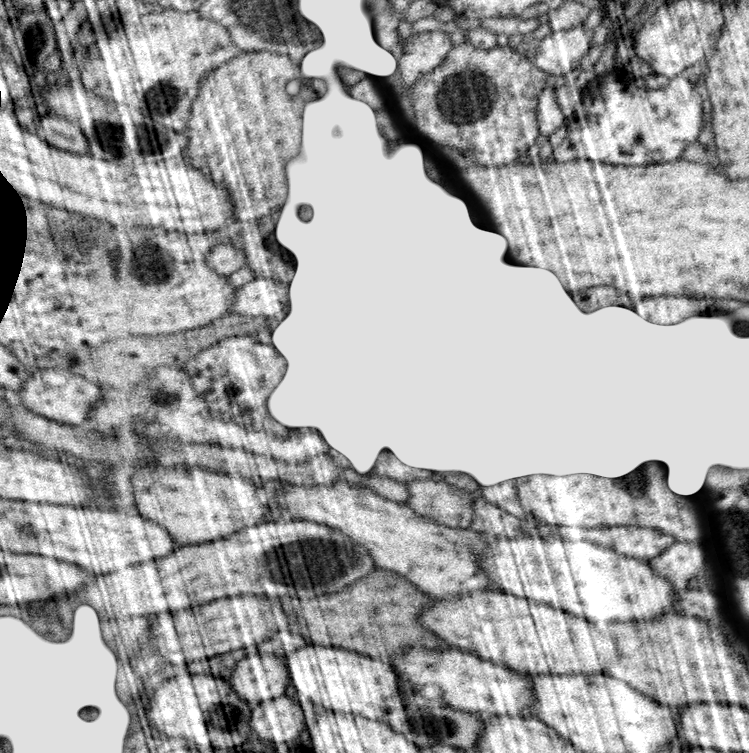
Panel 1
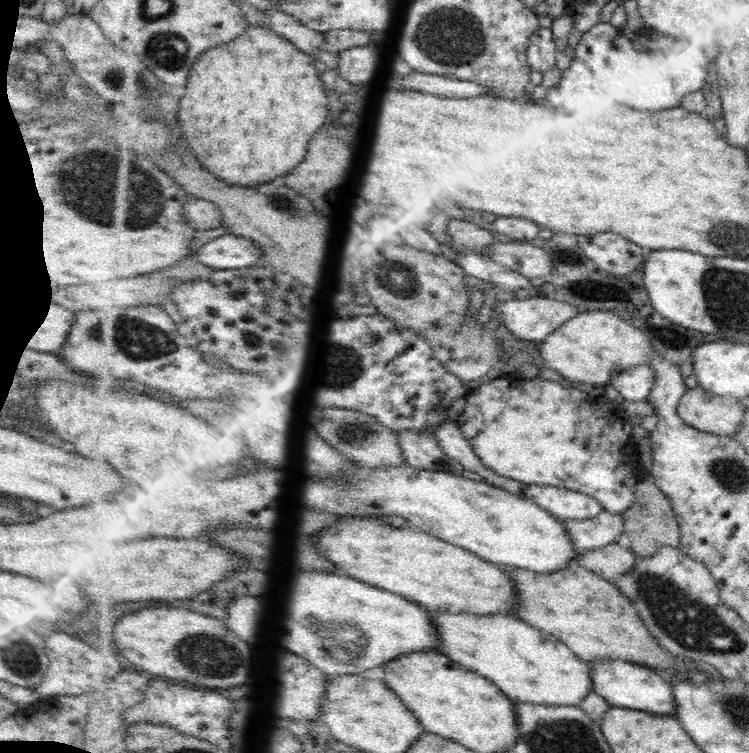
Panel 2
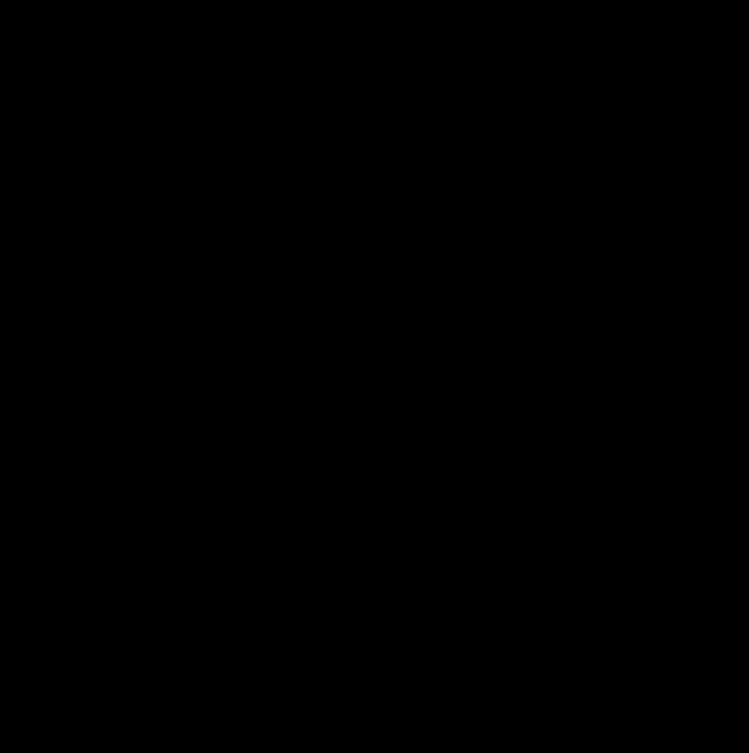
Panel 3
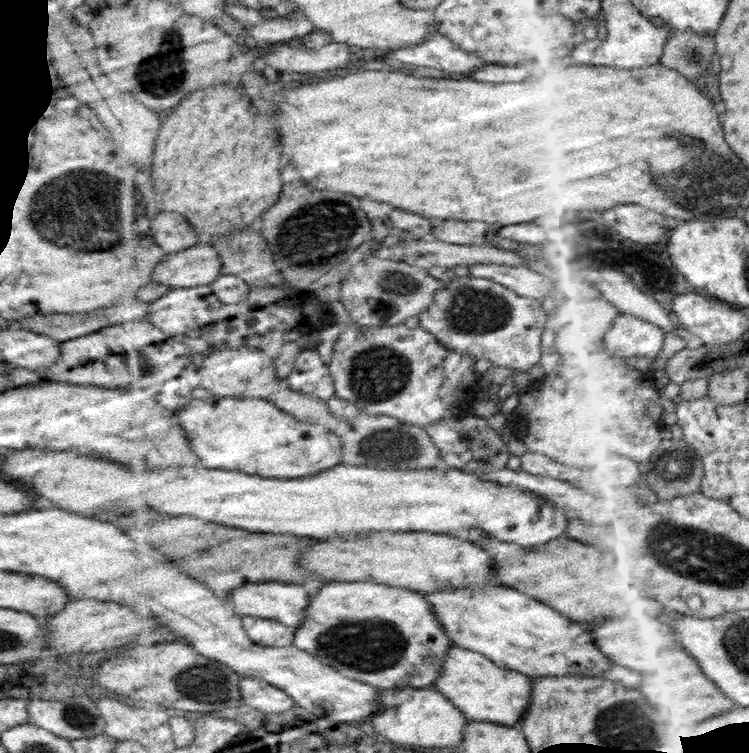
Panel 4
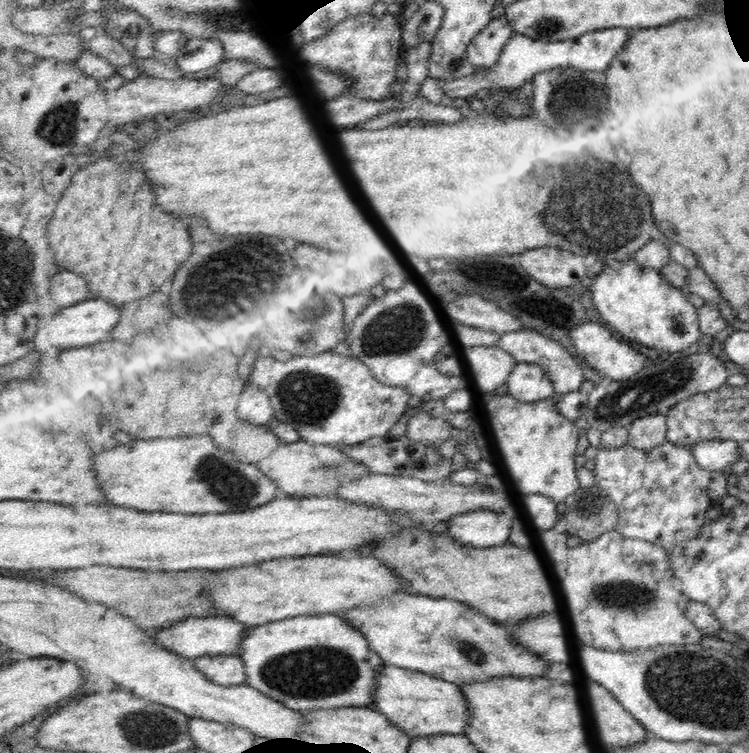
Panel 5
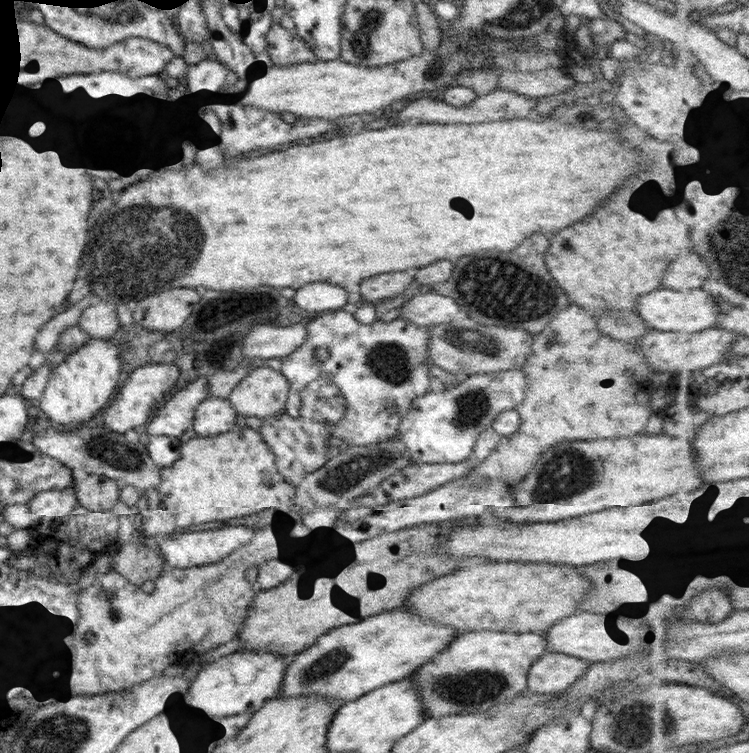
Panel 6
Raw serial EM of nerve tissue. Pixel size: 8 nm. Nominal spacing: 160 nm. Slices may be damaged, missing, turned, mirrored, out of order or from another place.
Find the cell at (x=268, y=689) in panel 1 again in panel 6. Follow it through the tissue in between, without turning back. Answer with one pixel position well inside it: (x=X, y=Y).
(x=550, y=672)

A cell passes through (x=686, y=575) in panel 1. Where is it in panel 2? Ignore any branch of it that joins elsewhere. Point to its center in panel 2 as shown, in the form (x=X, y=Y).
(x=601, y=531)

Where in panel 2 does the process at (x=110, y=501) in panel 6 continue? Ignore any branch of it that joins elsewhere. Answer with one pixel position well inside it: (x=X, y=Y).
(x=717, y=414)

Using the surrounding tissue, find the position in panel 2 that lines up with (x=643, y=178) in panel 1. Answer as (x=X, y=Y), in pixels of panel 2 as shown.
(x=649, y=124)

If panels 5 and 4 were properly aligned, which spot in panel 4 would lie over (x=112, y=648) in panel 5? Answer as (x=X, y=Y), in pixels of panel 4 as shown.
(x=157, y=600)

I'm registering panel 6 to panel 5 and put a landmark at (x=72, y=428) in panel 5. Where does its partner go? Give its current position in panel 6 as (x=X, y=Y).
(x=683, y=418)

